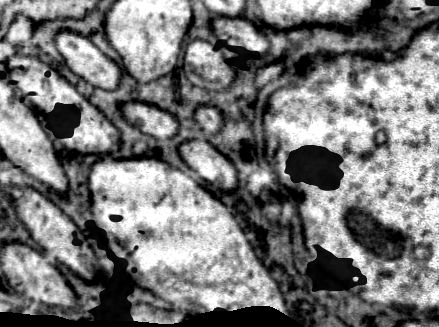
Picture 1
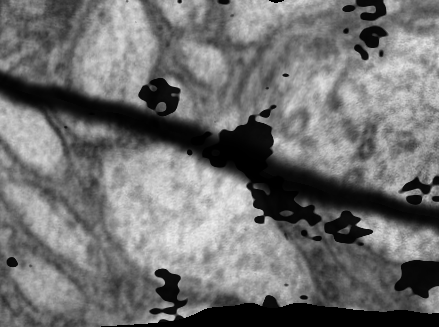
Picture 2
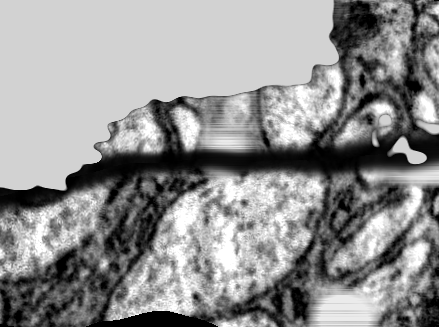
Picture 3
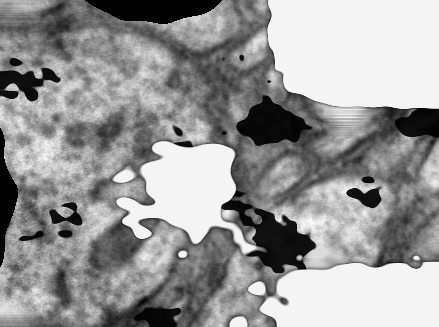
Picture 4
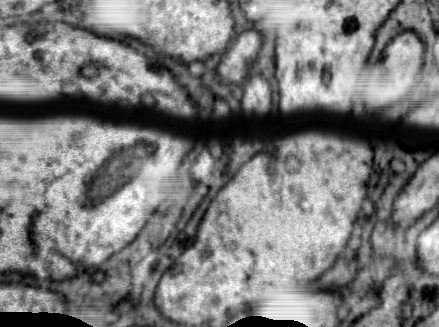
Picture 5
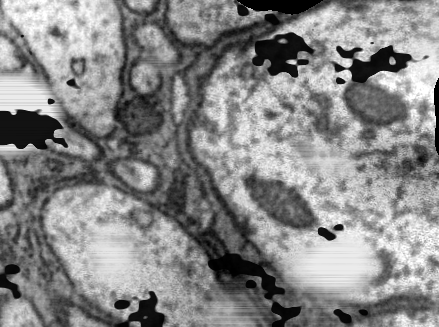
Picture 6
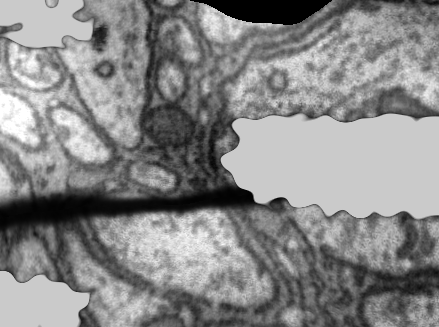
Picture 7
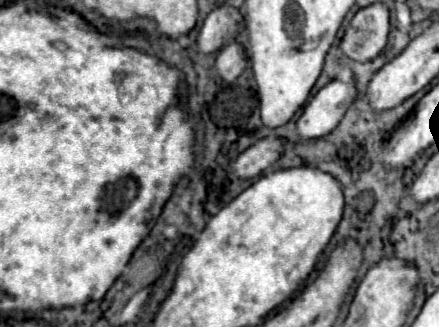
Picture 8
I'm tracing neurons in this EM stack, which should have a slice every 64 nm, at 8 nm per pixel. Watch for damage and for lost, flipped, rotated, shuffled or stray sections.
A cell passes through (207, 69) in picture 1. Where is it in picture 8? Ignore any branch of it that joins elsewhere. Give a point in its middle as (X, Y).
(231, 63)

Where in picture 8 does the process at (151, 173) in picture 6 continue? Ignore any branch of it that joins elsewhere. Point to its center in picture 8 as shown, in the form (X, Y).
(262, 157)

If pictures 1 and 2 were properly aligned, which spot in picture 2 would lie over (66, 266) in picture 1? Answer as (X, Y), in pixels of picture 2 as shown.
(84, 278)

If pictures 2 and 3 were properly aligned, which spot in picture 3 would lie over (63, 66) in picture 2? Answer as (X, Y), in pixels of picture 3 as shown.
(345, 97)

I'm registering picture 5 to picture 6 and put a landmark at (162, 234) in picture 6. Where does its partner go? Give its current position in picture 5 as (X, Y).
(254, 186)

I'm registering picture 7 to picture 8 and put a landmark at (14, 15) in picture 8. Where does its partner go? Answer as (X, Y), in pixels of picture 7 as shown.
(378, 5)

